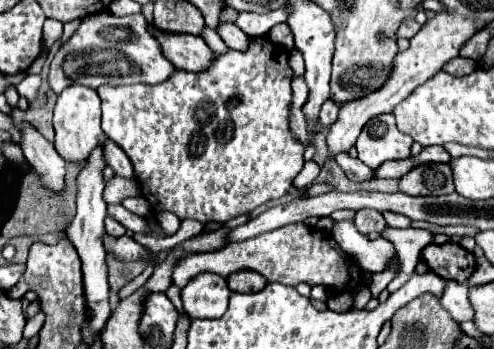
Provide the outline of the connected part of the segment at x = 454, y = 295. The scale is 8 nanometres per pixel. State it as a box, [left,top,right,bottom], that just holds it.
[440,281,474,323]

